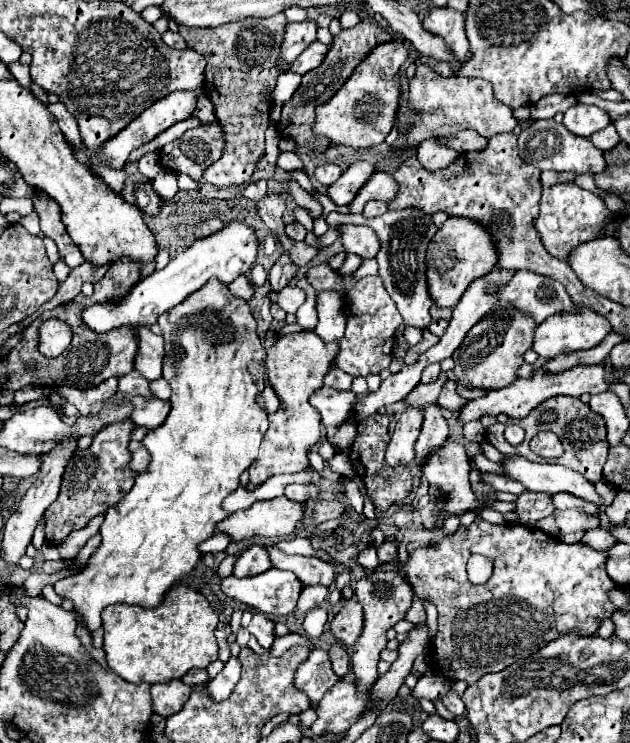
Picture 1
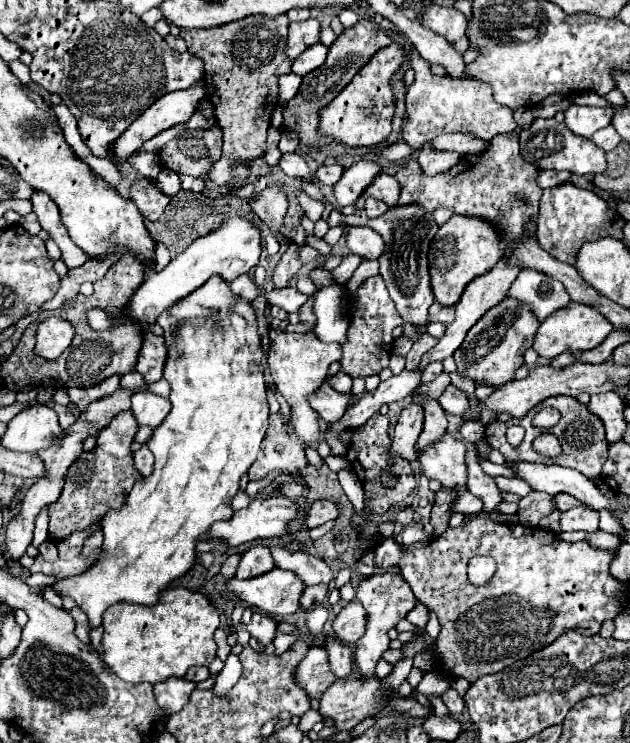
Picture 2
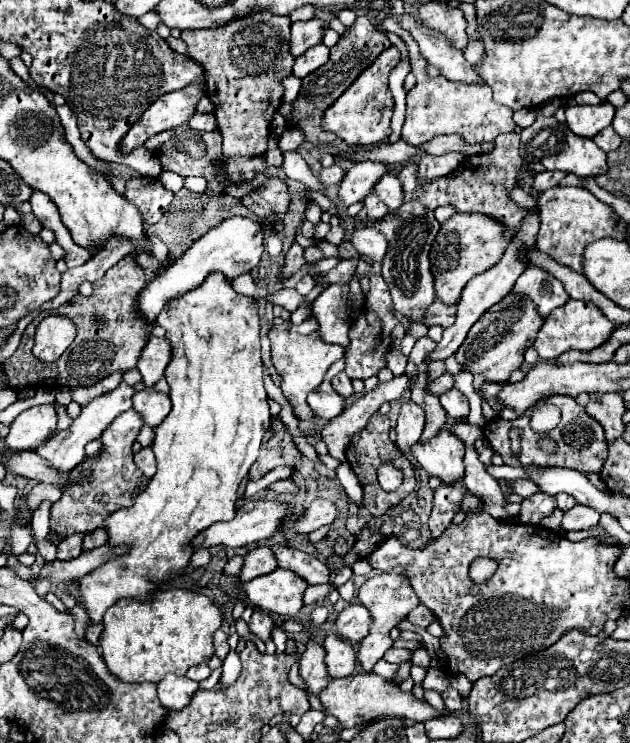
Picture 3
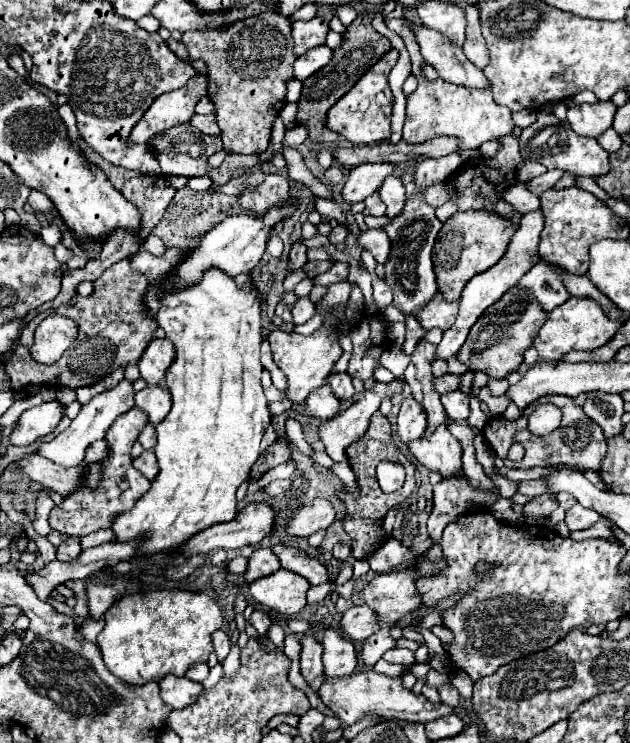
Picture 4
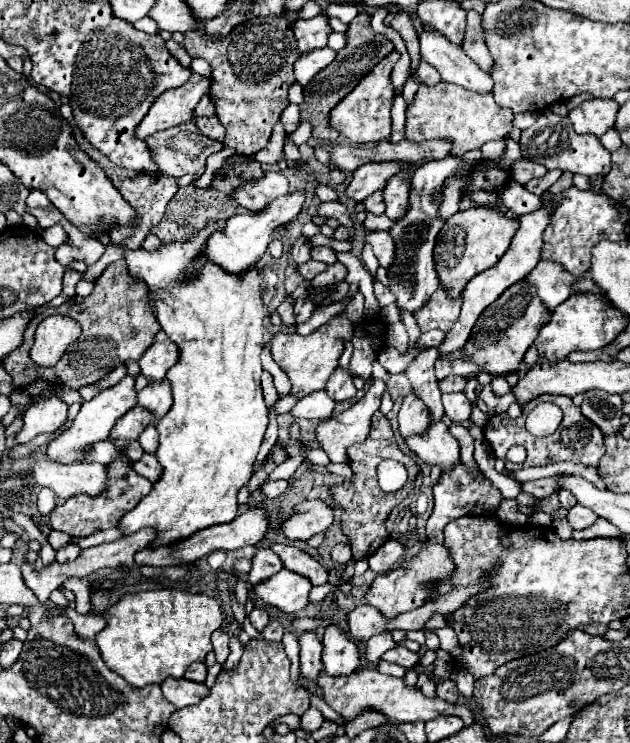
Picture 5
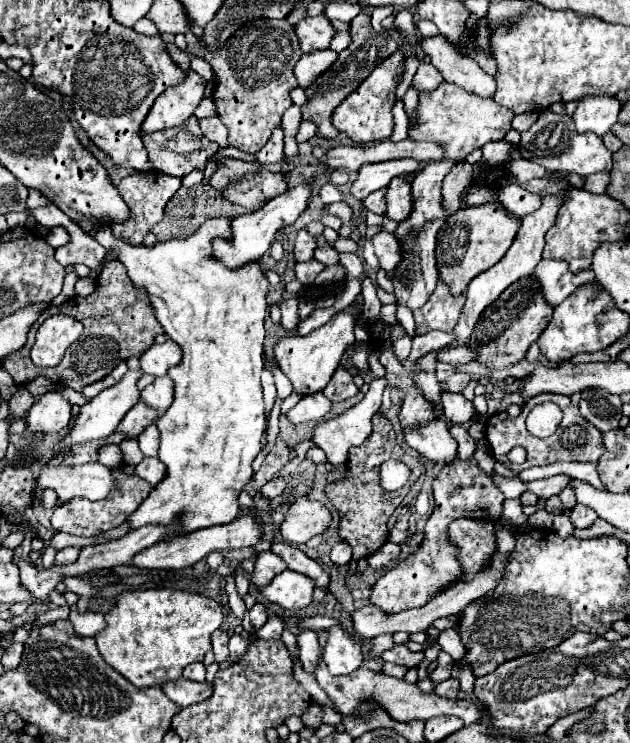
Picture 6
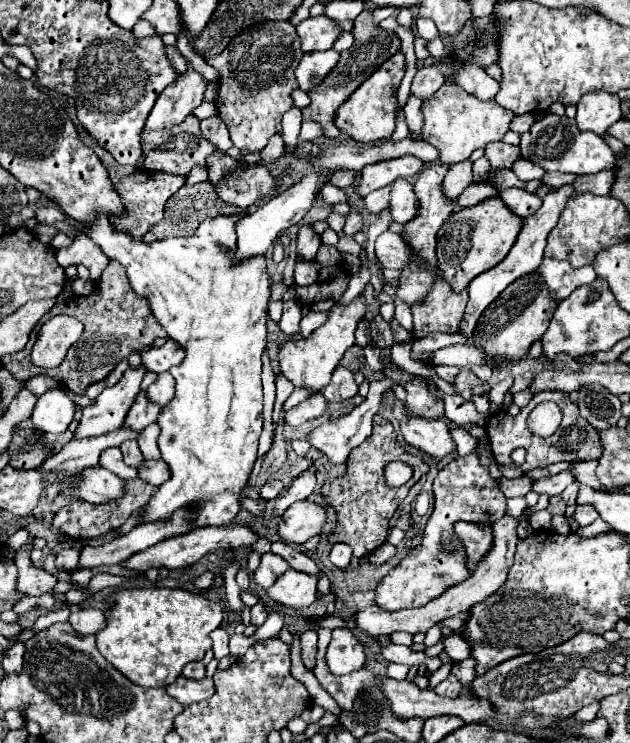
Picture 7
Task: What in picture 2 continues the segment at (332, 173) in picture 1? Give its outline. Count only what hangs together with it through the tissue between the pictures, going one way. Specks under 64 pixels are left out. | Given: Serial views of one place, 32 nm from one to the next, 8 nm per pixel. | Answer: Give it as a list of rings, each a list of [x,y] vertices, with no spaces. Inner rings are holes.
[[[332,164],[332,166],[320,166],[316,172],[316,178],[320,184],[336,184],[342,176],[342,166]]]

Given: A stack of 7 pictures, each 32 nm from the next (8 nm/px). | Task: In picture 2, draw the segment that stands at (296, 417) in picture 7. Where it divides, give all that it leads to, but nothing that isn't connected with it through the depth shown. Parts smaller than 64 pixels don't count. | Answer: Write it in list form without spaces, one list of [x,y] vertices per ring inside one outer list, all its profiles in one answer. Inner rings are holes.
[[[324,382],[316,392],[308,396],[308,404],[318,412],[318,416],[326,424],[334,424],[336,420],[340,420],[348,410],[348,402],[350,402],[350,394],[342,396],[328,382]]]

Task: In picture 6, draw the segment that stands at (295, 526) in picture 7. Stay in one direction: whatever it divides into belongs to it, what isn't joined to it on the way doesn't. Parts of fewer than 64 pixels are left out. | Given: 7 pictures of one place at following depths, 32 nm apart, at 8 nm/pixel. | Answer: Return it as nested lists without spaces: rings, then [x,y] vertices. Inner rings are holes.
[[[308,498],[296,500],[280,524],[280,534],[290,544],[304,544],[312,536],[322,534],[330,524],[330,512],[324,504]]]

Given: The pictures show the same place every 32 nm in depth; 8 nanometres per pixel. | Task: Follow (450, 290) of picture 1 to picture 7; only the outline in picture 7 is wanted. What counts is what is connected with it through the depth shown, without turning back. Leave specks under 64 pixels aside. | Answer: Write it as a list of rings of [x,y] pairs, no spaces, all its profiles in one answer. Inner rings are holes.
[[[500,196],[488,198],[476,206],[468,206],[450,214],[438,232],[438,264],[442,278],[452,286],[454,292],[462,292],[478,274],[494,268],[506,258],[514,246],[524,220],[516,216]]]

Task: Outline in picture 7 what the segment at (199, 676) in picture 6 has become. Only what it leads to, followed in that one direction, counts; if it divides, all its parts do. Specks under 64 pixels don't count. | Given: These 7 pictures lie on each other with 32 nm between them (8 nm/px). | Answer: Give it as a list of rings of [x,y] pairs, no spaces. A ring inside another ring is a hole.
[[[190,662],[184,666],[182,670],[184,678],[192,678],[192,680],[202,680],[206,676],[206,668],[202,662]]]

